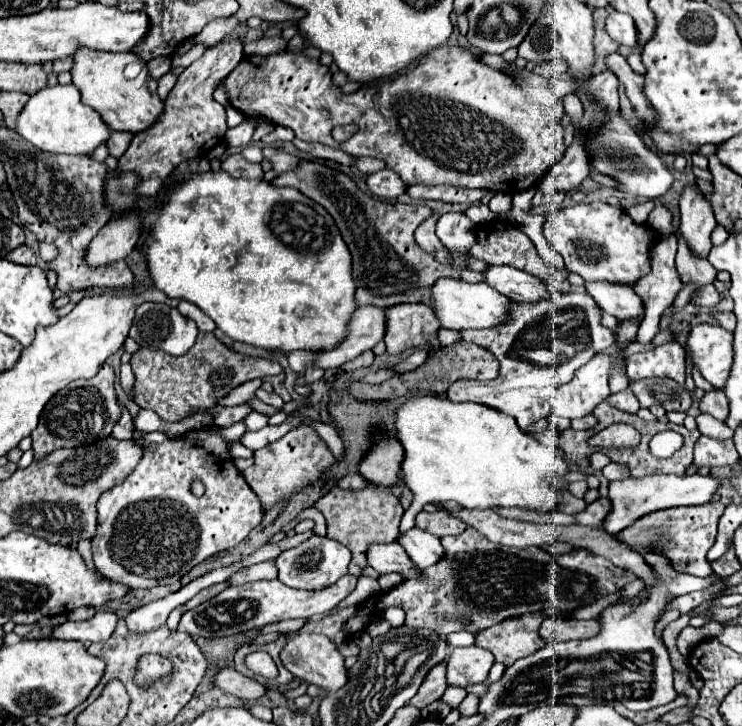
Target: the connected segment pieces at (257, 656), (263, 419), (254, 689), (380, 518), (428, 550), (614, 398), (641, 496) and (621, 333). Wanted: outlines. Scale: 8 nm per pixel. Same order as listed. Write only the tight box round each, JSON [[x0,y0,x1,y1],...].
[[244,651,278,679],[242,411,268,431],[212,667,266,699],[316,487,404,577],[396,527,444,569],[604,389,640,415],[602,475,718,535],[616,321,640,343]]

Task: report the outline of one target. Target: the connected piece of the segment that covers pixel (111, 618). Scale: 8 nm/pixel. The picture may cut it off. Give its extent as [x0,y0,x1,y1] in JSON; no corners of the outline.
[54,611,118,643]

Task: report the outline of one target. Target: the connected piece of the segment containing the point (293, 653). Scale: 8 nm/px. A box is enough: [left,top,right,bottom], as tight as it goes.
[280,633,348,693]

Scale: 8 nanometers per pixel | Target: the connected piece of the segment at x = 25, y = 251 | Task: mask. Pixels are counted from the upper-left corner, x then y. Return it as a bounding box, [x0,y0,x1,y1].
[6,245,36,265]

